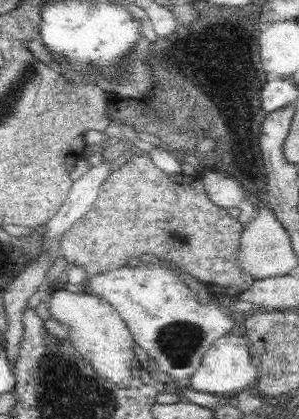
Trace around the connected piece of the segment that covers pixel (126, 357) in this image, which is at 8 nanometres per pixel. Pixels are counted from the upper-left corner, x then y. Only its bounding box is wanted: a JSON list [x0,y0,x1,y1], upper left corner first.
[50,289,136,387]

